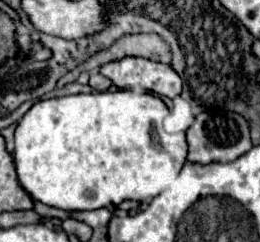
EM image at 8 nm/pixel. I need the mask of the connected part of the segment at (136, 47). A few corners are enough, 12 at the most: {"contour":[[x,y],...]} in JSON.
{"contour":[[156,33],[122,35],[108,49],[94,53],[58,81],[76,81],[82,71],[106,61],[140,55],[172,61],[170,45]]}

